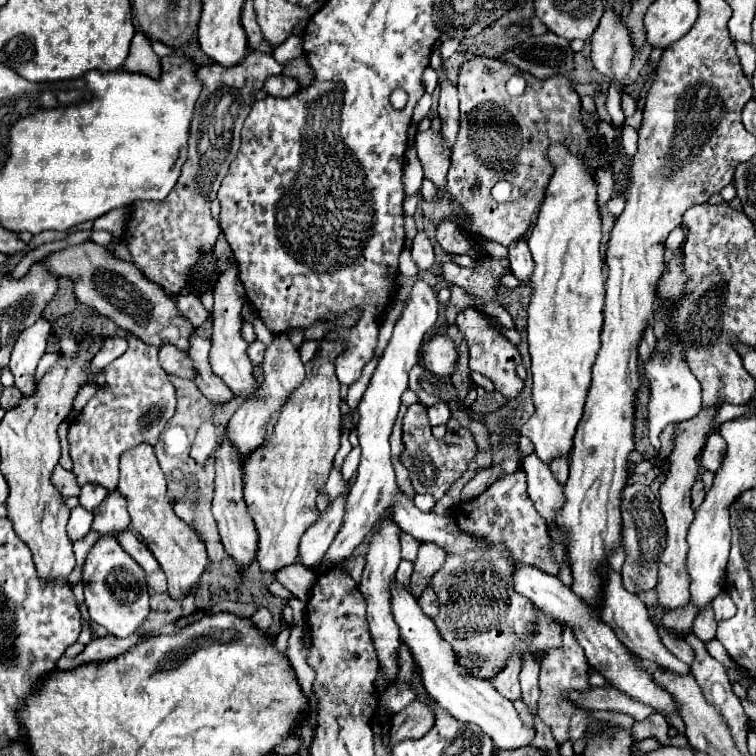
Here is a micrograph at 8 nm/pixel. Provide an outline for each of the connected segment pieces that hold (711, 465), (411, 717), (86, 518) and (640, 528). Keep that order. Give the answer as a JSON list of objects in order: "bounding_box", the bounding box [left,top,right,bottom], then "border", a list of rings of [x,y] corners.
[{"bounding_box":[700,432,726,472],"border":[[[712,432],[712,434],[708,436],[708,440],[706,440],[704,450],[702,450],[702,456],[700,456],[702,468],[716,472],[716,470],[720,468],[720,464],[722,464],[724,452],[726,452],[724,438],[722,438],[718,432]]]},{"bounding_box":[390,696,436,746],"border":[[[416,696],[412,704],[394,714],[390,746],[394,746],[400,740],[414,740],[424,736],[434,726],[434,720],[436,720],[434,710],[428,704],[424,704],[420,696]]]},{"bounding_box":[66,506,94,542],"border":[[[82,506],[74,508],[70,512],[70,520],[68,520],[68,526],[66,526],[70,542],[76,542],[76,540],[84,538],[92,528],[92,520],[94,520],[94,516],[92,516],[90,510],[86,510]]]},{"bounding_box":[622,484,666,594],"border":[[[628,484],[622,490],[622,544],[626,550],[626,560],[622,566],[622,580],[624,588],[632,594],[652,590],[658,578],[658,564],[660,554],[666,546],[666,524],[662,510],[658,506],[658,496],[642,484]]]}]

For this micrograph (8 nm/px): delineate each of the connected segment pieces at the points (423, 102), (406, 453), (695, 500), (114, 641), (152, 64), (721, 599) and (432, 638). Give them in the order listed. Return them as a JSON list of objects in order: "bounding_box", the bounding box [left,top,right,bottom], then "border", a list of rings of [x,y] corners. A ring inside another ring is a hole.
[{"bounding_box":[412,94,432,126],"border":[[[422,94],[422,98],[418,100],[416,108],[414,108],[414,116],[412,116],[412,124],[416,126],[422,118],[426,118],[430,114],[430,106],[432,106],[432,96],[430,94]]]},{"bounding_box":[400,402,476,500],"border":[[[420,402],[408,406],[408,412],[402,420],[404,450],[400,454],[400,462],[410,472],[414,494],[430,494],[436,500],[440,500],[448,492],[452,482],[464,474],[464,470],[468,468],[470,460],[476,454],[476,442],[468,428],[462,427],[454,418],[449,419],[446,427],[447,433],[444,440],[434,438],[430,432],[428,416],[426,416],[426,406]]]},{"bounding_box":[692,480,706,510],"border":[[[696,480],[694,488],[692,488],[692,508],[694,508],[694,510],[700,508],[700,504],[704,502],[704,496],[706,496],[704,484],[702,484],[702,480]]]},{"bounding_box":[58,632,146,668],"border":[[[134,632],[134,636],[128,636],[124,640],[120,638],[114,638],[114,636],[104,636],[104,638],[94,638],[82,654],[78,654],[76,658],[68,658],[68,656],[62,656],[58,660],[58,668],[74,668],[78,664],[84,664],[84,662],[104,662],[104,660],[110,660],[112,656],[120,656],[120,652],[126,652],[130,646],[134,646],[140,638],[144,638],[146,634],[142,632]]]},{"bounding_box":[122,32,160,78],"border":[[[142,32],[134,34],[132,44],[130,44],[130,54],[124,60],[122,68],[130,72],[140,72],[152,78],[160,76],[160,58],[150,48],[150,40]]]},{"bounding_box":[712,592,736,620],"border":[[[720,592],[714,598],[712,606],[714,606],[714,612],[716,612],[716,620],[728,620],[728,618],[732,618],[736,614],[736,606],[734,606],[732,598],[726,592]]]},{"bounding_box":[392,584,536,748],"border":[[[392,584],[392,612],[394,620],[400,628],[402,642],[412,650],[414,660],[418,662],[422,670],[422,684],[426,692],[452,716],[456,716],[460,722],[466,724],[478,724],[484,734],[488,734],[498,748],[524,748],[530,746],[536,730],[532,726],[526,726],[522,718],[518,716],[516,708],[504,700],[490,682],[478,680],[474,676],[468,676],[464,668],[456,668],[456,660],[452,660],[452,648],[440,640],[440,634],[436,632],[436,626],[432,620],[420,610],[416,598],[406,590]]]}]

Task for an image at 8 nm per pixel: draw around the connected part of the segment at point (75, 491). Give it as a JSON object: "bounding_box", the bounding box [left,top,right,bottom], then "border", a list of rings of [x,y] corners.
{"bounding_box":[52,466,80,498],"border":[[[56,466],[54,468],[54,474],[52,474],[52,484],[56,486],[56,490],[68,498],[68,496],[78,496],[80,494],[80,486],[76,482],[76,476],[68,470],[64,470],[62,466]]]}

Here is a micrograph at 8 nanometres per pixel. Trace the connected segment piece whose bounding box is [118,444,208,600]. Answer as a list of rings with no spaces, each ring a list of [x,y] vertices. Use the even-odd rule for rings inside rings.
[[[140,444],[140,448],[124,452],[124,456],[120,458],[118,490],[128,500],[128,512],[132,520],[130,528],[140,532],[146,546],[150,548],[168,578],[168,594],[178,600],[182,594],[186,594],[198,584],[202,572],[208,566],[208,556],[204,542],[198,538],[196,530],[174,514],[172,504],[166,496],[166,478],[150,444]]]

